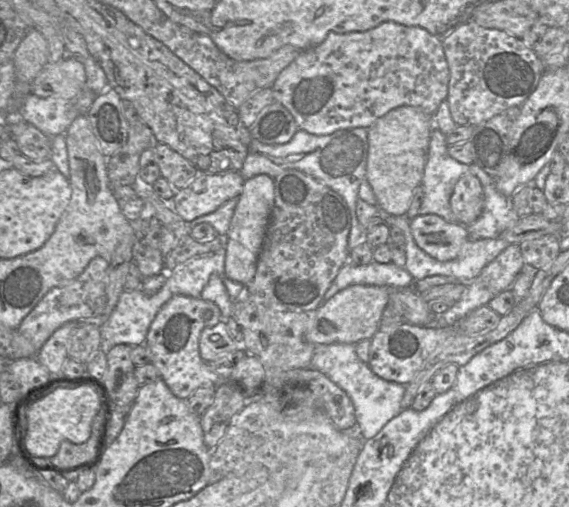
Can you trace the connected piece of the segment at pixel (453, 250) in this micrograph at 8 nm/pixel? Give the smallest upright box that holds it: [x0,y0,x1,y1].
[410,214,470,261]

